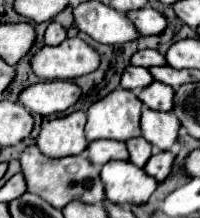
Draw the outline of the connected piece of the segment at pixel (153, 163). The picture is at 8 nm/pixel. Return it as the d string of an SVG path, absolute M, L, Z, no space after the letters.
M158 152L158 154L154 154L154 156L148 160L144 172L148 172L148 176L152 176L158 184L162 184L162 182L170 176L170 172L172 172L174 158L176 158L176 156L174 156L172 152Z

